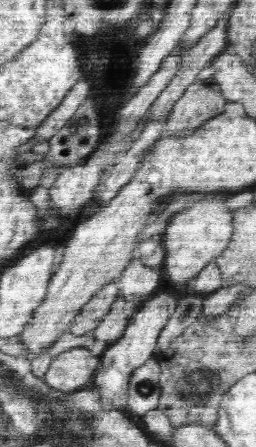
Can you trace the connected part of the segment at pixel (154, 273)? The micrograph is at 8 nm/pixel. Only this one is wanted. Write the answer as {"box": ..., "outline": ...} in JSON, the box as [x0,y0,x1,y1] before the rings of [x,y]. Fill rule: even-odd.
{"box":[119,254,160,304],"outline":[[[136,254],[119,281],[123,284],[121,295],[128,301],[140,300],[138,302],[140,304],[158,291],[160,268],[144,266]]]}

